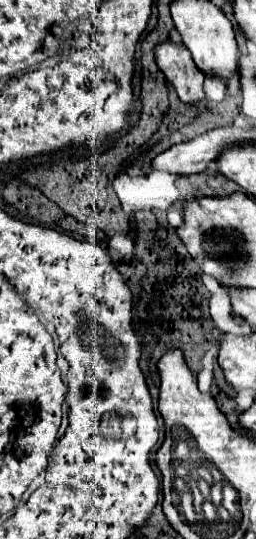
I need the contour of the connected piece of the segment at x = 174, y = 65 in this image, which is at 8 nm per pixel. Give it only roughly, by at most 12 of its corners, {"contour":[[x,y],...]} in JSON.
{"contour":[[155,45],[155,61],[181,101],[197,103],[203,71],[185,45]]}

